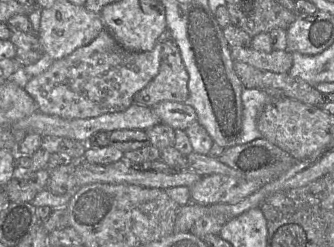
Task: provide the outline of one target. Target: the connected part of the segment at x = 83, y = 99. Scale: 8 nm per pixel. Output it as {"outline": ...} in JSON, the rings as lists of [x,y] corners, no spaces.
{"outline":[[[104,29],[91,43],[70,55],[53,60],[44,72],[23,79],[24,90],[35,100],[38,111],[64,119],[86,119],[106,113],[125,111],[134,95],[159,72],[162,42],[145,52],[133,52],[120,46]]]}

